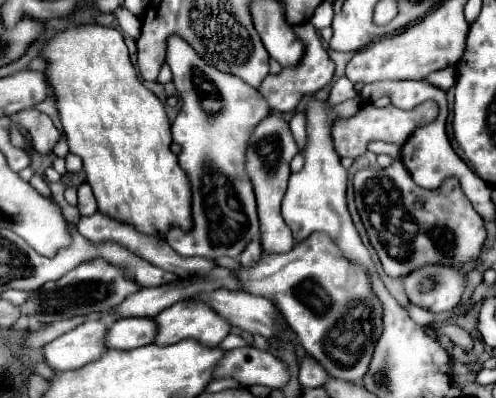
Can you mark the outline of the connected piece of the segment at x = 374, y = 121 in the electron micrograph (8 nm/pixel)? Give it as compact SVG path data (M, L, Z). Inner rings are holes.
M429 102L429 104L421 104L415 110L401 110L395 106L385 106L385 108L377 108L373 104L361 106L361 110L349 118L349 120L339 120L333 126L333 142L335 142L335 150L339 156L361 156L367 150L367 144L371 140L383 140L383 142L395 142L401 144L407 140L407 136L419 126L425 124L429 120L433 120L437 114L437 104Z

